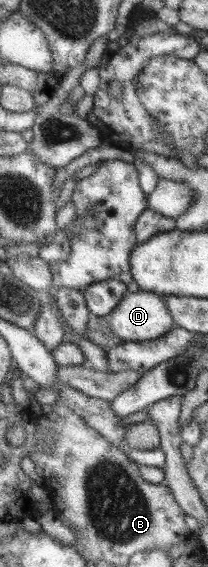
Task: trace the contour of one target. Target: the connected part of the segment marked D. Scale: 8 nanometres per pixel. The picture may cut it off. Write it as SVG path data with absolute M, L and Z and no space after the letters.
M141 290L125 293L114 312L108 315L108 324L111 331L124 341L149 341L167 334L177 323L166 309L163 295Z

